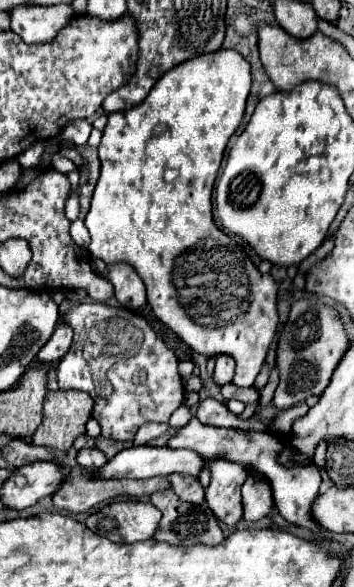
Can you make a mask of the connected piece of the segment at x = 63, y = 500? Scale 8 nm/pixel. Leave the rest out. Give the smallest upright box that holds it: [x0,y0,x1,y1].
[53,467,171,513]

